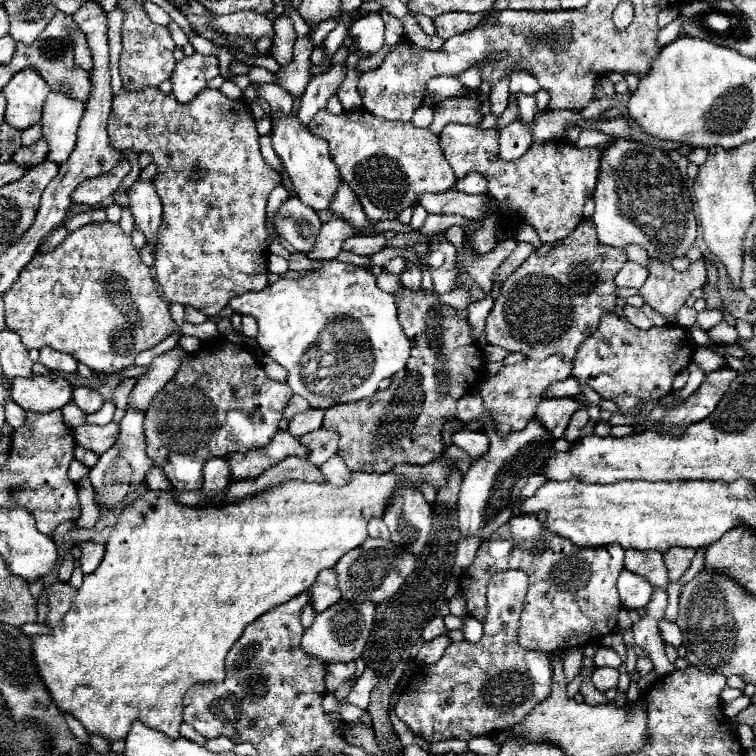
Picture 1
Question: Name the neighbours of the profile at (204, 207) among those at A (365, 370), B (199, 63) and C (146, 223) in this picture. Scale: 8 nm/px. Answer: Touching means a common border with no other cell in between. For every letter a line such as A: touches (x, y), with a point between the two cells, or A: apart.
A: touches (248, 291)
B: touches (190, 100)
C: touches (161, 215)

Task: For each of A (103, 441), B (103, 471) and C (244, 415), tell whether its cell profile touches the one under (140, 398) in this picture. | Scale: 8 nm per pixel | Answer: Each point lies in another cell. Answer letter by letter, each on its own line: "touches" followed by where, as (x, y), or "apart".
A: apart
B: touches (137, 409)
C: touches (166, 383)

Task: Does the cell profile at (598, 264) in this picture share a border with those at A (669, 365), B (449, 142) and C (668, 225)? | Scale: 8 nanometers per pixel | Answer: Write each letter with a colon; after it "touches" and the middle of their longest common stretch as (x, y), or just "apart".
A: touches (594, 332)
B: touches (574, 228)
C: touches (597, 239)

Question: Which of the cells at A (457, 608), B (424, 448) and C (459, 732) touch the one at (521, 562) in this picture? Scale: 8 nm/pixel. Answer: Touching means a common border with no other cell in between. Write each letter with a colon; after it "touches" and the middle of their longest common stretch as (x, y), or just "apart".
A: touches (465, 601)
B: apart
C: touches (521, 607)

